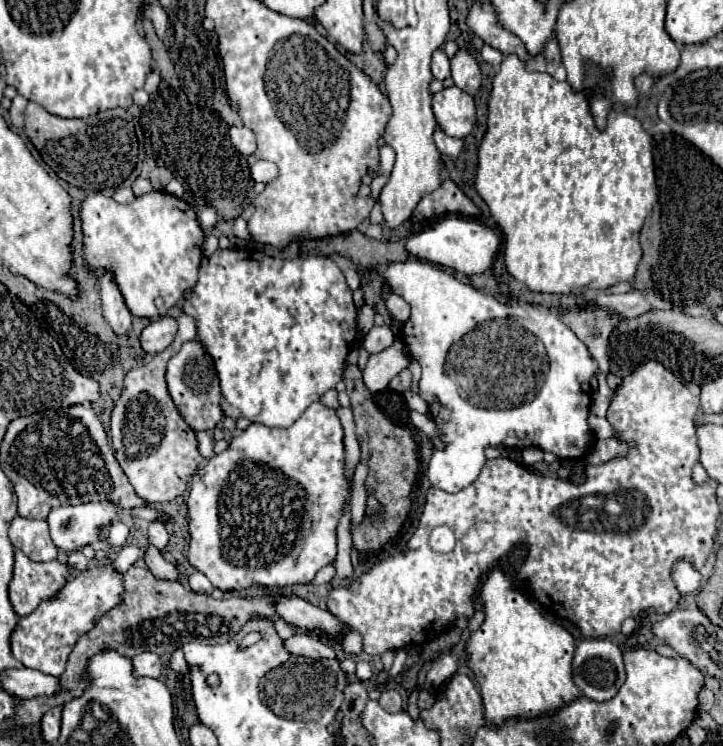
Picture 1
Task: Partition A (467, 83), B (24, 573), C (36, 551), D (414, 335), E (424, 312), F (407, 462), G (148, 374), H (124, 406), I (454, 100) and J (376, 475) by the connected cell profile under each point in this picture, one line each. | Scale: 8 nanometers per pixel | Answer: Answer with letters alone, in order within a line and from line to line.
A
B
C
D E
F J
G H
I

